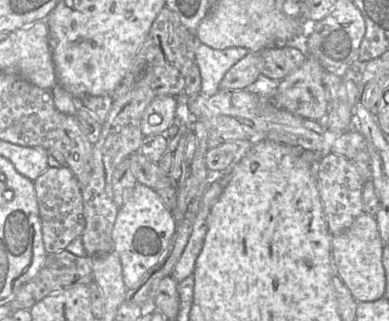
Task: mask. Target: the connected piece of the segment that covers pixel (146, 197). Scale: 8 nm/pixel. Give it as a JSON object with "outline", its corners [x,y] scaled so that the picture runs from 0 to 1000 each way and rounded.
{"outline":[[[357,567],[344,579],[326,626],[306,648],[288,717],[293,782],[303,788],[321,891],[337,903],[429,782],[452,726],[455,688],[424,645],[406,601]]]}

